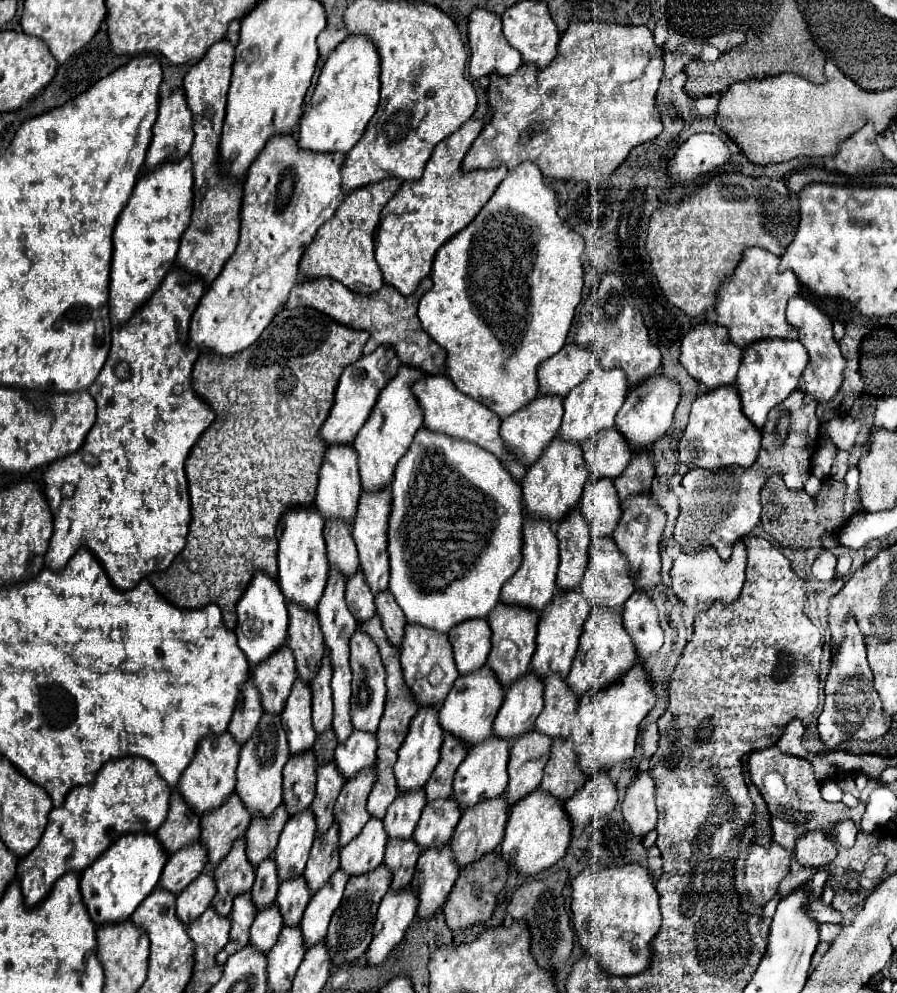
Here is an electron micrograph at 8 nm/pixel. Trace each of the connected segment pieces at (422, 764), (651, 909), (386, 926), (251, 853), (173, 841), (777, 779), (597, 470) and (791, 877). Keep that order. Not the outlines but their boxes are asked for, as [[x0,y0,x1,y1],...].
[[393,709,443,793],[571,865,661,977],[365,893,415,967],[247,805,287,867],[155,789,201,855],[749,745,865,849],[583,429,631,479],[779,855,815,897]]

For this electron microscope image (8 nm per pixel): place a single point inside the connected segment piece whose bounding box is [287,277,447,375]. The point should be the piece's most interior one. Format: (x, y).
(391, 319)

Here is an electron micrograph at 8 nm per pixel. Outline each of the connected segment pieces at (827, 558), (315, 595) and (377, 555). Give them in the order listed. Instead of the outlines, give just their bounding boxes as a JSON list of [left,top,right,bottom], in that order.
[[811,555,835,581],[277,507,329,613],[353,487,391,595]]

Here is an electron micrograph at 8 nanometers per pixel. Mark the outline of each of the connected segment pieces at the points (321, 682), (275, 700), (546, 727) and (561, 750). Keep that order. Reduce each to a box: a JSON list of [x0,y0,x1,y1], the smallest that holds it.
[[311,653,333,735],[251,647,297,715],[535,681,577,739],[541,741,587,803]]

